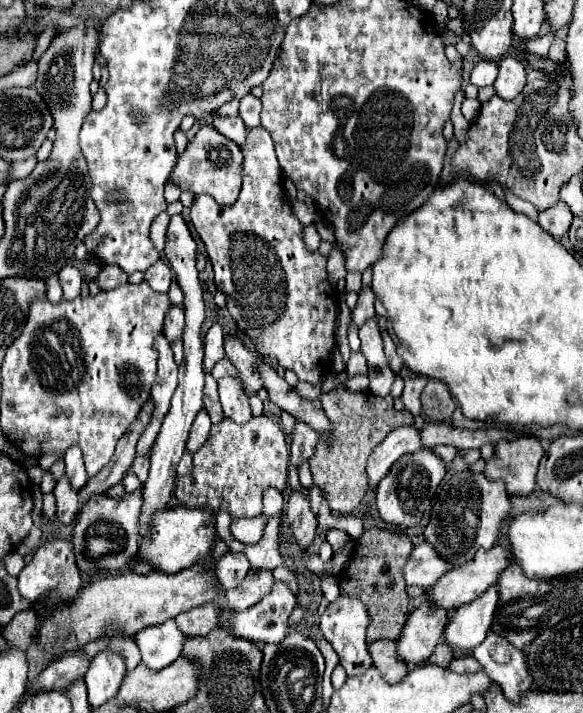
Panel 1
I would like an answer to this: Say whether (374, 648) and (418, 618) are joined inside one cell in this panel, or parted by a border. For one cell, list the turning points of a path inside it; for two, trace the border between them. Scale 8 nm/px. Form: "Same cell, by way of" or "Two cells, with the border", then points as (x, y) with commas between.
Two cells, with the border (397, 640), (397, 649), (399, 657), (403, 661), (405, 661), (405, 663), (409, 666), (409, 672)

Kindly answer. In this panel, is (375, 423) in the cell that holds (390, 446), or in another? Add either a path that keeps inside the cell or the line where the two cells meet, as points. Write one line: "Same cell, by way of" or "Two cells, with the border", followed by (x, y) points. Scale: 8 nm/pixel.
Two cells, with the border (370, 488), (367, 463), (372, 450), (393, 429), (413, 424)

